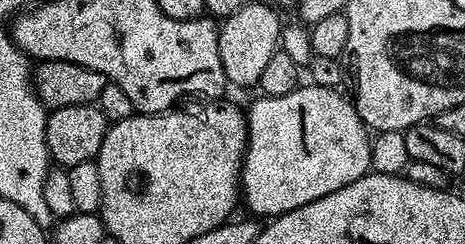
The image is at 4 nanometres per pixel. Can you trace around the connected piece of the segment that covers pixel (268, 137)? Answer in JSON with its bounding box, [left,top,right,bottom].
[241,84,372,219]

